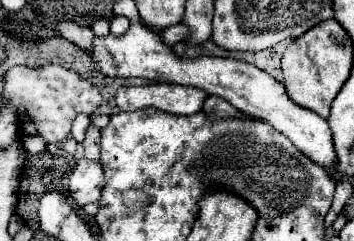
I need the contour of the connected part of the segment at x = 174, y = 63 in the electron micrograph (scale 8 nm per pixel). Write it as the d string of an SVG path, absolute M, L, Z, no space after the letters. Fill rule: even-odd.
M131 18L131 28L121 34L107 34L107 36L95 36L93 48L85 50L91 58L97 72L109 78L147 78L157 82L173 82L183 86L201 88L207 94L215 94L225 98L229 104L233 104L239 112L265 118L271 122L281 134L285 134L297 148L303 150L305 156L309 156L317 166L329 170L337 164L337 154L331 138L331 128L325 118L315 114L313 110L307 110L299 104L295 104L281 82L277 82L271 74L259 70L253 64L233 60L233 58L213 58L213 56L201 56L195 60L183 60L173 54L171 48L167 48L161 42L159 34L153 34L145 30L139 24L139 18Z

